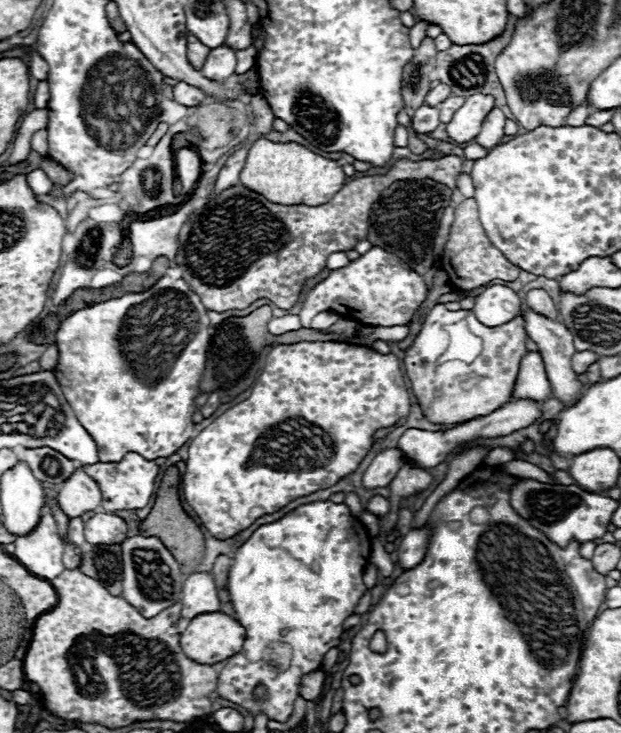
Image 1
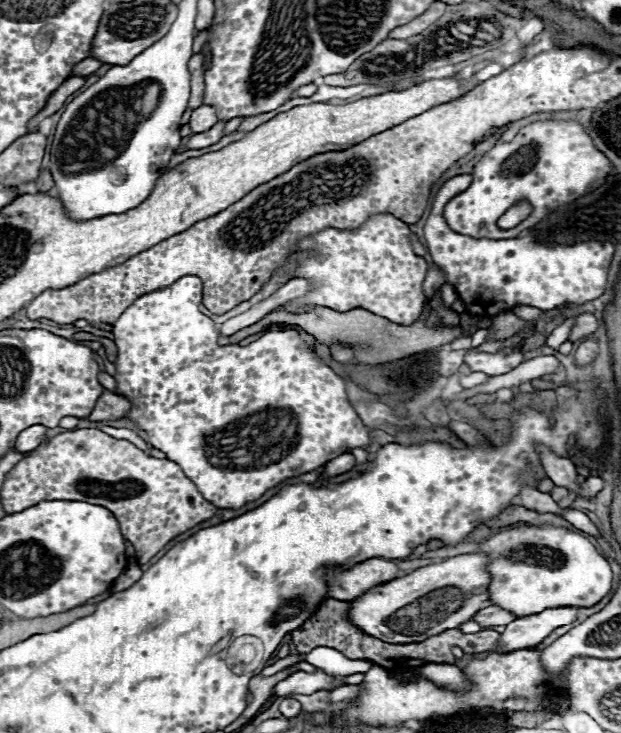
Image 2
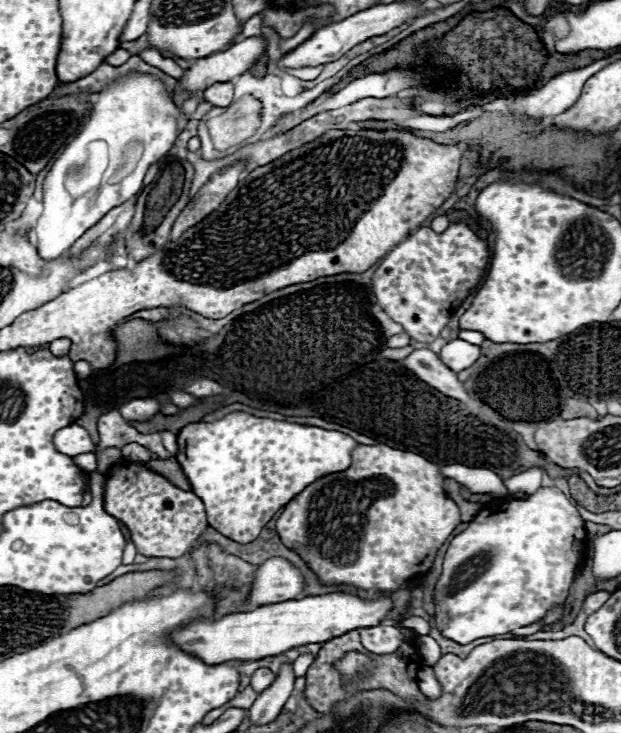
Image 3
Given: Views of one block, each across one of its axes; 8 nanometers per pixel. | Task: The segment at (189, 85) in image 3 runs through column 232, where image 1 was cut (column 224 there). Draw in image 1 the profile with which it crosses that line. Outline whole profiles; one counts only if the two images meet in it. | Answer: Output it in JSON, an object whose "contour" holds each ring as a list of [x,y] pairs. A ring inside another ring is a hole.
{"contour":[[[218,46],[218,48],[212,48],[206,56],[206,62],[202,66],[202,76],[210,78],[210,80],[218,80],[222,82],[224,78],[232,76],[234,74],[234,68],[236,68],[236,54],[230,46]]]}

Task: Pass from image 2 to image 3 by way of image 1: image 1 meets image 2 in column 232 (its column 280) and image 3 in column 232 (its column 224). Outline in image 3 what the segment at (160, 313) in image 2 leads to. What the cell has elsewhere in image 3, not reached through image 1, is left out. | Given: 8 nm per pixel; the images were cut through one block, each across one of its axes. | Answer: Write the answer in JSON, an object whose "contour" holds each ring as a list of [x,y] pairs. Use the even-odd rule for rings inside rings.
{"contour":[[[230,412],[216,422],[186,424],[176,444],[176,460],[192,492],[204,502],[210,526],[246,544],[256,540],[266,522],[312,480],[328,472],[344,472],[352,464],[352,448],[358,442],[336,430]]]}

